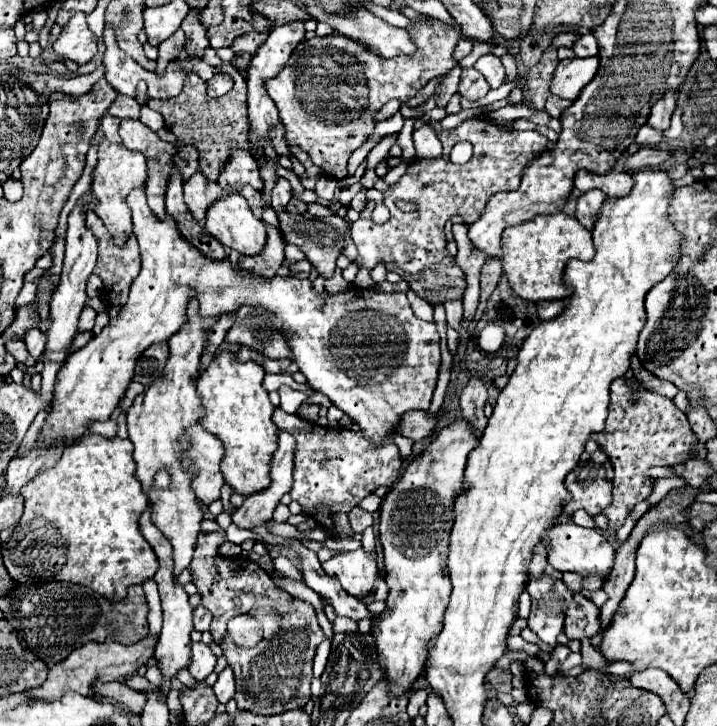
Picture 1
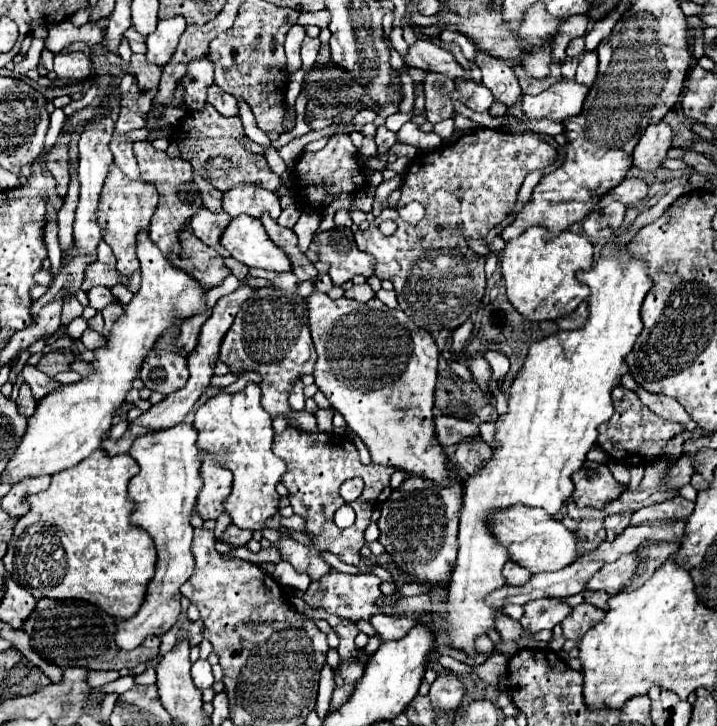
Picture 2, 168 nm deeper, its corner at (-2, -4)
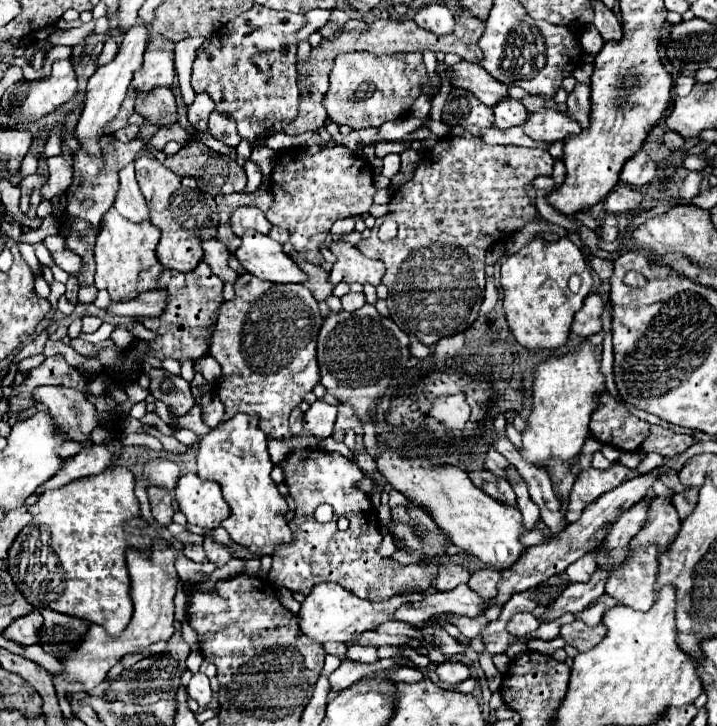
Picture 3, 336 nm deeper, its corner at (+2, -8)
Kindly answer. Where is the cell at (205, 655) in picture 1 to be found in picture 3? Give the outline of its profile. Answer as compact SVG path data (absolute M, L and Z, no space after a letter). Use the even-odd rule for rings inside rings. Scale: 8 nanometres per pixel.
M195 673L187 685L187 693L191 699L195 699L201 707L205 707L211 701L211 687L209 687L209 677L205 673Z

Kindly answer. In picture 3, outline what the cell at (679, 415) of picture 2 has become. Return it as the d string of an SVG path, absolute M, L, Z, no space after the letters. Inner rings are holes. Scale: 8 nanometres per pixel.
M651 425L651 435L649 435L649 441L645 441L643 451L659 453L659 455L677 455L677 453L683 453L687 447L691 447L691 441L693 441L693 435L675 433L661 425Z

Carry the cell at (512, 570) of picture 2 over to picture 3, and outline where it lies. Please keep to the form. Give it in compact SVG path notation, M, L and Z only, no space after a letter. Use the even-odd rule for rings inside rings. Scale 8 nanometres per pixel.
M479 569L471 573L471 579L467 581L469 587L475 591L481 591L481 595L493 599L497 595L497 583L501 581L501 571L495 569Z

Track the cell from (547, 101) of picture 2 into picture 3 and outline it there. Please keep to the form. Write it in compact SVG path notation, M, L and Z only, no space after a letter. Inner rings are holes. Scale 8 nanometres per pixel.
M541 107L539 111L529 113L523 129L535 141L553 143L565 139L565 135L577 135L577 131L581 131L581 125L569 115L569 111Z

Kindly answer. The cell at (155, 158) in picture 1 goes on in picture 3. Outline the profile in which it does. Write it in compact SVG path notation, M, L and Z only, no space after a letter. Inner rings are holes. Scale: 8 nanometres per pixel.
M143 153L135 159L135 169L137 169L137 183L151 213L151 221L161 229L157 259L161 261L163 267L175 271L191 271L203 257L201 239L217 235L219 215L213 197L203 195L197 189L193 177L181 177L173 173L149 153Z

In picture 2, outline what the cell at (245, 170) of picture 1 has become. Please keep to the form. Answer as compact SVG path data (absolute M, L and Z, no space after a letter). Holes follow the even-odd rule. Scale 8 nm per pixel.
M243 183L233 187L223 197L223 211L229 213L233 219L235 215L251 215L259 219L263 213L269 213L271 219L277 219L281 215L279 197L273 191L261 189L255 183Z

